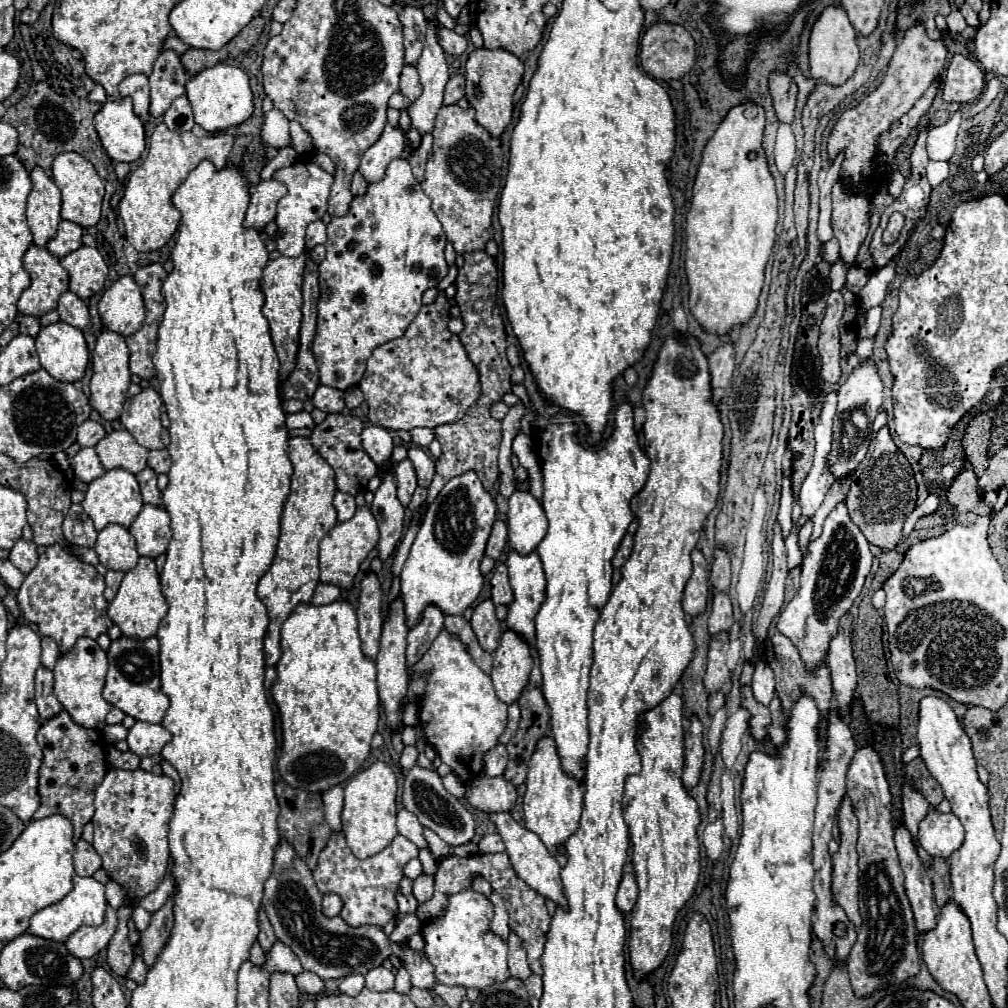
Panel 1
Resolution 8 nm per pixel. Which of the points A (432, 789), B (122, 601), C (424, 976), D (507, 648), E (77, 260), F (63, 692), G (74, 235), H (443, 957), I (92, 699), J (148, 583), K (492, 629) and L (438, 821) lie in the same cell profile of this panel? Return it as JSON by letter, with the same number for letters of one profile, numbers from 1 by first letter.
{"A":1,"B":2,"C":3,"D":4,"E":5,"F":6,"G":7,"H":8,"I":6,"J":2,"K":9,"L":1}

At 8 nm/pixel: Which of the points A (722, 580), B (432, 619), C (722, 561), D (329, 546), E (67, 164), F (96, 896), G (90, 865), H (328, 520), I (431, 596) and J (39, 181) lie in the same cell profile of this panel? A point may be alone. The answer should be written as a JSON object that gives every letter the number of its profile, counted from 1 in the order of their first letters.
{"A":1,"B":2,"C":1,"D":3,"E":4,"F":5,"G":6,"H":7,"I":8,"J":9}

